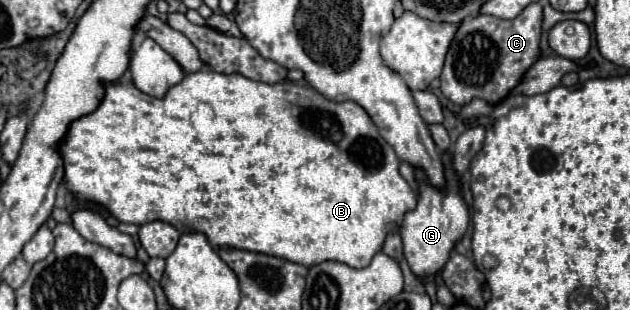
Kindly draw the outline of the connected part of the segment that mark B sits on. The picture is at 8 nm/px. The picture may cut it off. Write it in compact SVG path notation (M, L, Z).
M197 71L185 75L185 79L173 85L165 97L157 99L151 95L141 93L133 83L111 81L103 83L105 95L99 107L73 121L59 143L59 153L63 157L63 181L67 191L75 197L77 203L97 203L103 205L117 221L121 223L151 223L151 221L165 221L177 227L179 231L203 231L211 245L227 245L235 249L247 249L255 253L265 253L273 257L281 257L293 263L303 263L311 267L311 263L319 263L319 259L343 259L343 263L351 263L351 267L367 267L371 255L383 247L385 235L389 231L397 231L401 227L403 215L417 205L417 195L409 187L409 183L399 173L399 157L395 155L393 147L379 135L377 127L369 119L369 115L353 101L337 103L315 89L299 83L291 83L289 79L281 83L259 83L247 79L239 73L217 73L217 71Z

